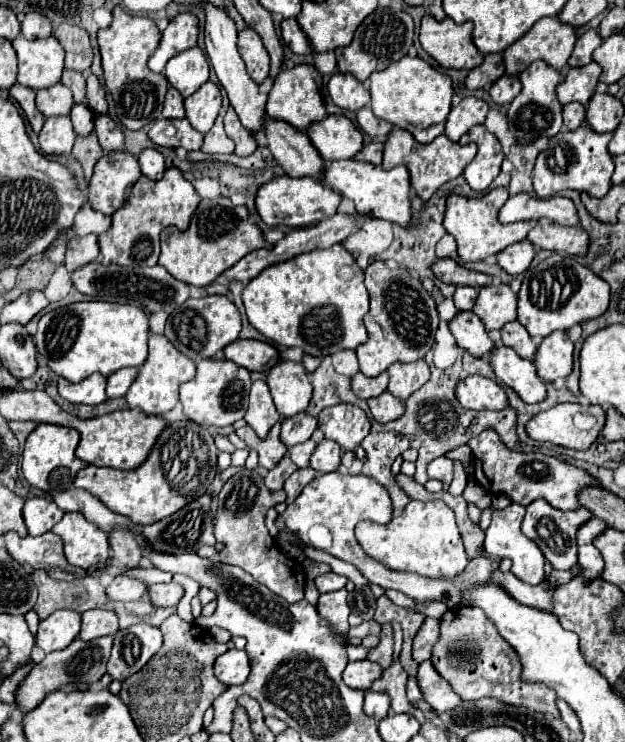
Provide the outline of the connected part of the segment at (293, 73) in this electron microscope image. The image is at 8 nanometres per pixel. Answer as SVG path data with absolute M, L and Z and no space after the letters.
M300 64L300 66L294 66L292 70L282 70L268 94L266 114L272 116L272 120L282 120L294 126L296 130L306 132L310 124L326 118L326 108L324 108L320 90L322 90L322 74L314 66Z

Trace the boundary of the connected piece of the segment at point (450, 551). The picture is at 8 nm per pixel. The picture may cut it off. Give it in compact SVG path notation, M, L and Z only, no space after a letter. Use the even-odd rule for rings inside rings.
M410 500L404 514L392 518L392 522L386 526L364 520L356 526L356 538L368 556L380 560L382 564L388 564L388 568L416 572L428 578L456 576L468 564L454 512L442 500Z

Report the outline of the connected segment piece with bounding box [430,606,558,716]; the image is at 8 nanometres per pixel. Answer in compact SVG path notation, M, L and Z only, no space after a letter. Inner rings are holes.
M474 606L448 608L440 618L440 638L432 650L432 666L452 686L462 700L478 700L484 696L496 696L506 704L516 704L558 716L556 692L540 682L524 682L520 678L522 664L516 650L496 632L492 620Z

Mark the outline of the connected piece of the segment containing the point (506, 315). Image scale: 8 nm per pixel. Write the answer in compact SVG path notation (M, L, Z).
M508 284L482 286L472 312L486 324L486 330L500 330L506 322L516 320L516 294Z

